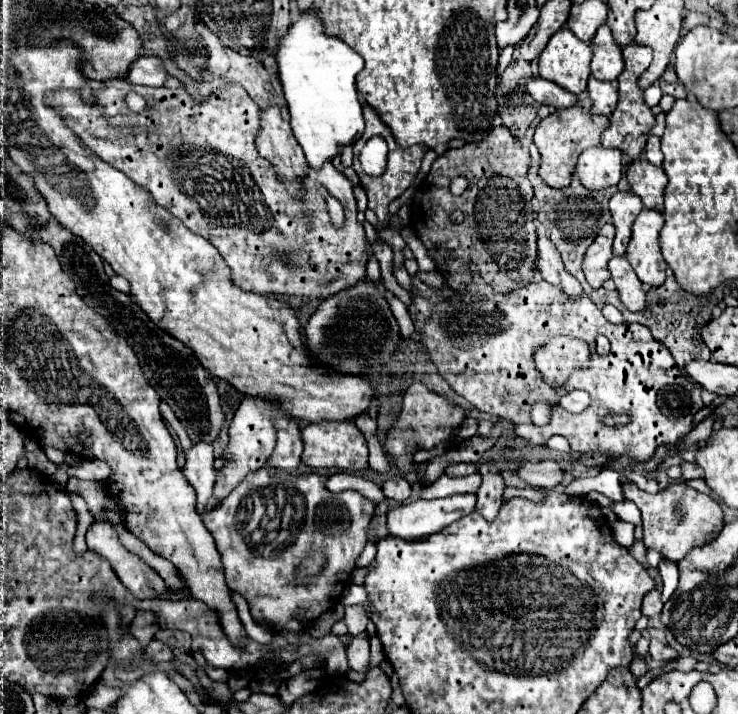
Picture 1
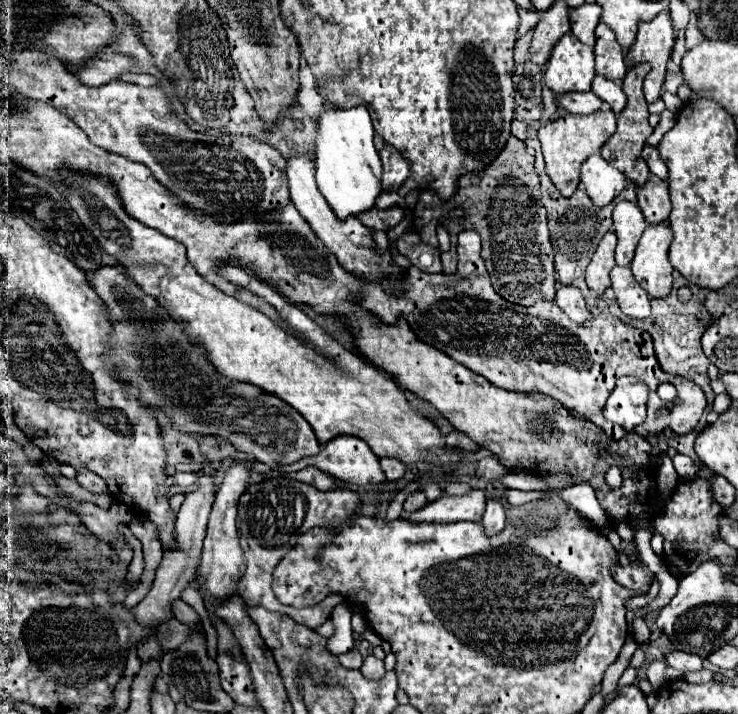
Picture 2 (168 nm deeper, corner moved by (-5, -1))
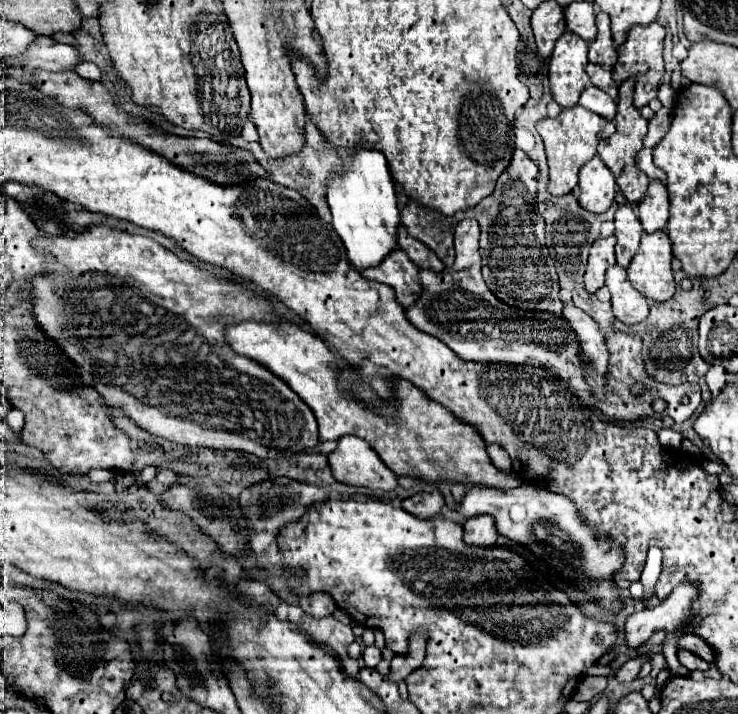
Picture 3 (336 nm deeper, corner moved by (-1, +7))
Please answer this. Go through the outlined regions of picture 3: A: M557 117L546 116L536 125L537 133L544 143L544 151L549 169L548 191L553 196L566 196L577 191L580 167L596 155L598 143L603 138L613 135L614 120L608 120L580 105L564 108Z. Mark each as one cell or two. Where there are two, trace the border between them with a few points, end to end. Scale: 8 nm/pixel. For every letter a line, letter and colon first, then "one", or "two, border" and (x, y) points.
A: one

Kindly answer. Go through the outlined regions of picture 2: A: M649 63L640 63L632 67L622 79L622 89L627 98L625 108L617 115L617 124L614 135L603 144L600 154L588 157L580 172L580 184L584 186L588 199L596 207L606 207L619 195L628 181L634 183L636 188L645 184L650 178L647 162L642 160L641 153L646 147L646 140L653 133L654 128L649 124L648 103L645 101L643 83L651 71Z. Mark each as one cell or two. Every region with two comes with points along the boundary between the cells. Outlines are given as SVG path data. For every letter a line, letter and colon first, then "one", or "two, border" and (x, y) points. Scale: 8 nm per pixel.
A: two, border (600, 153), (614, 166), (628, 180)

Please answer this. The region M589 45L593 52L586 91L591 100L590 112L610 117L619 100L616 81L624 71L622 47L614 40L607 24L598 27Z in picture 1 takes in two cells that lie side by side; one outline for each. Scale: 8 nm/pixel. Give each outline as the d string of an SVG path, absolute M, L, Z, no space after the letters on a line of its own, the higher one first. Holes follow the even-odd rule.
M607 24L598 27L594 39L589 42L593 58L590 69L592 77L602 81L617 81L624 71L622 47L614 40Z
M591 75L587 81L586 93L591 100L591 114L611 116L619 100L615 81L597 80Z

